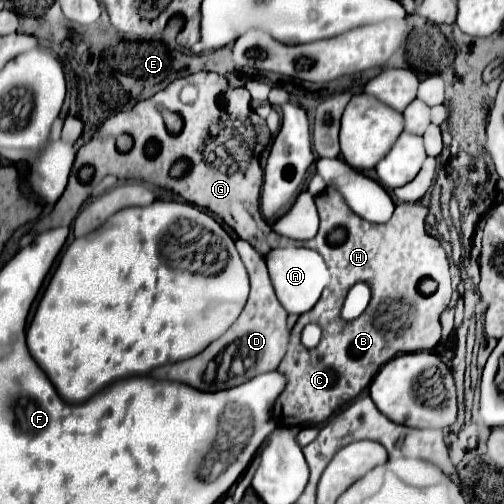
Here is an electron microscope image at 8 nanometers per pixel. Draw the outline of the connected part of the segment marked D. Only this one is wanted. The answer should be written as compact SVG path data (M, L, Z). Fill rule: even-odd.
M237 240L237 250L241 254L243 264L249 270L249 276L251 276L251 294L249 294L245 310L237 318L235 326L231 326L217 342L209 344L201 354L197 354L189 360L165 364L161 368L151 370L149 374L153 378L181 382L181 384L193 386L203 392L219 392L219 390L239 386L239 384L255 378L257 374L271 372L279 366L279 362L287 350L287 342L289 342L289 330L285 324L287 312L275 298L275 292L273 292L273 286L271 286L271 280L267 274L265 258L259 252L255 252L253 246L245 240Z

